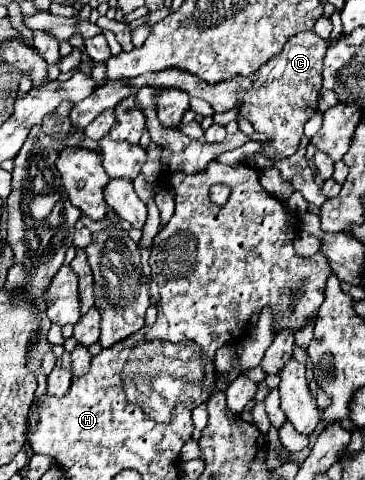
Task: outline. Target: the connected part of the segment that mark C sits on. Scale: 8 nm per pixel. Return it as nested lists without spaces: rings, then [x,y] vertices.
[[[305,31],[293,35],[283,51],[277,57],[271,57],[253,77],[233,77],[233,81],[221,81],[221,85],[205,85],[201,79],[193,77],[193,73],[185,73],[181,69],[165,69],[161,73],[145,73],[141,77],[133,77],[127,81],[117,83],[105,83],[97,87],[85,101],[75,103],[77,121],[73,121],[75,127],[83,129],[93,119],[97,119],[103,111],[113,109],[123,99],[137,93],[137,89],[149,85],[149,87],[177,87],[187,91],[191,97],[201,97],[215,111],[229,111],[233,107],[239,107],[239,115],[243,115],[255,131],[259,131],[263,137],[267,137],[267,157],[277,153],[277,159],[289,157],[299,149],[299,141],[303,137],[303,125],[317,113],[317,95],[321,91],[321,69],[323,69],[323,55],[325,55],[327,43],[315,35],[315,31]]]

